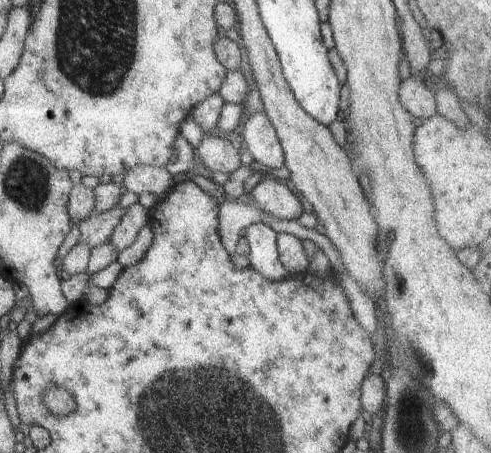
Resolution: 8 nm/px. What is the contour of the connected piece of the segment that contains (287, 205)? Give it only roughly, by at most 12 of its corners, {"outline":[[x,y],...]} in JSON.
{"outline":[[277,180],[260,181],[251,198],[262,211],[296,220],[302,203]]}

